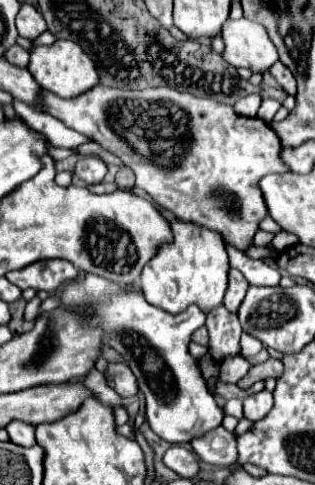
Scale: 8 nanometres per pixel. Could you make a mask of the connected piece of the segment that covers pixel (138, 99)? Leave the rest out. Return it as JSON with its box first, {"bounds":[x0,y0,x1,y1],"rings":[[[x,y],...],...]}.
{"bounds":[44,84,290,252],"rings":[[[98,84],[72,100],[56,98],[52,92],[44,92],[44,112],[56,116],[68,128],[88,136],[104,150],[118,156],[122,164],[132,168],[136,174],[136,186],[146,190],[154,202],[170,210],[176,218],[218,230],[224,244],[234,244],[234,248],[240,248],[240,252],[246,252],[254,244],[252,238],[258,232],[258,224],[268,216],[268,208],[264,204],[258,182],[266,174],[290,172],[282,160],[280,140],[266,122],[258,118],[238,116],[232,106],[224,106],[208,98],[198,98],[188,92],[178,92],[168,86],[120,90]]]}

